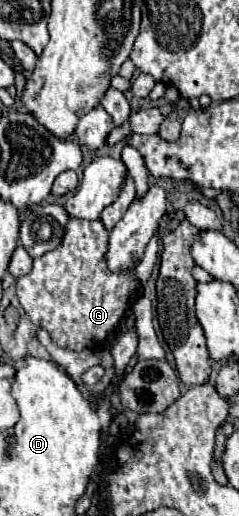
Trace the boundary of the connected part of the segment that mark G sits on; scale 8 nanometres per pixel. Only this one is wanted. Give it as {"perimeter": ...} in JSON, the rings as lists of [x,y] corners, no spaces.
{"perimeter":[[[70,218],[62,244],[56,250],[36,258],[34,266],[32,266],[32,272],[18,278],[16,294],[18,294],[18,300],[20,300],[22,308],[26,310],[28,318],[38,328],[48,330],[52,342],[58,344],[60,348],[68,348],[68,350],[82,350],[82,348],[98,350],[98,348],[104,348],[106,340],[110,340],[112,334],[118,330],[120,320],[124,318],[124,314],[128,310],[132,290],[136,288],[134,272],[110,272],[106,268],[104,254],[106,254],[108,234],[110,232],[104,228],[104,224],[100,220],[90,222],[90,220]]]}

